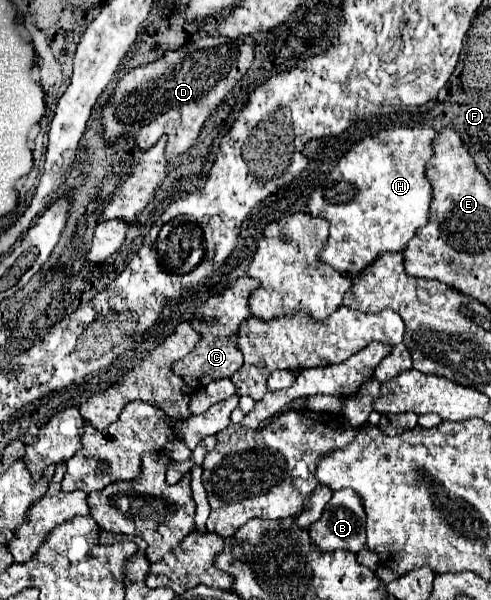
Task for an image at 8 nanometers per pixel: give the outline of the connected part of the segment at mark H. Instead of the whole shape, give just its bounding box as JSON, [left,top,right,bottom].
[308,128,436,278]

